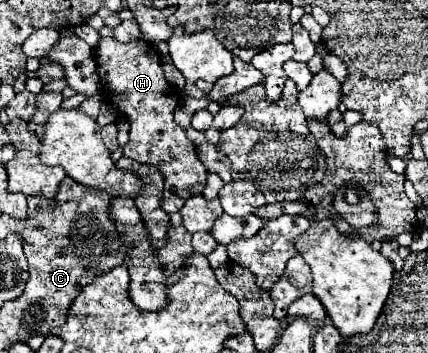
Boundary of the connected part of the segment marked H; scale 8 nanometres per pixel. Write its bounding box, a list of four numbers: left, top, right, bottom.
[95,37,207,211]

